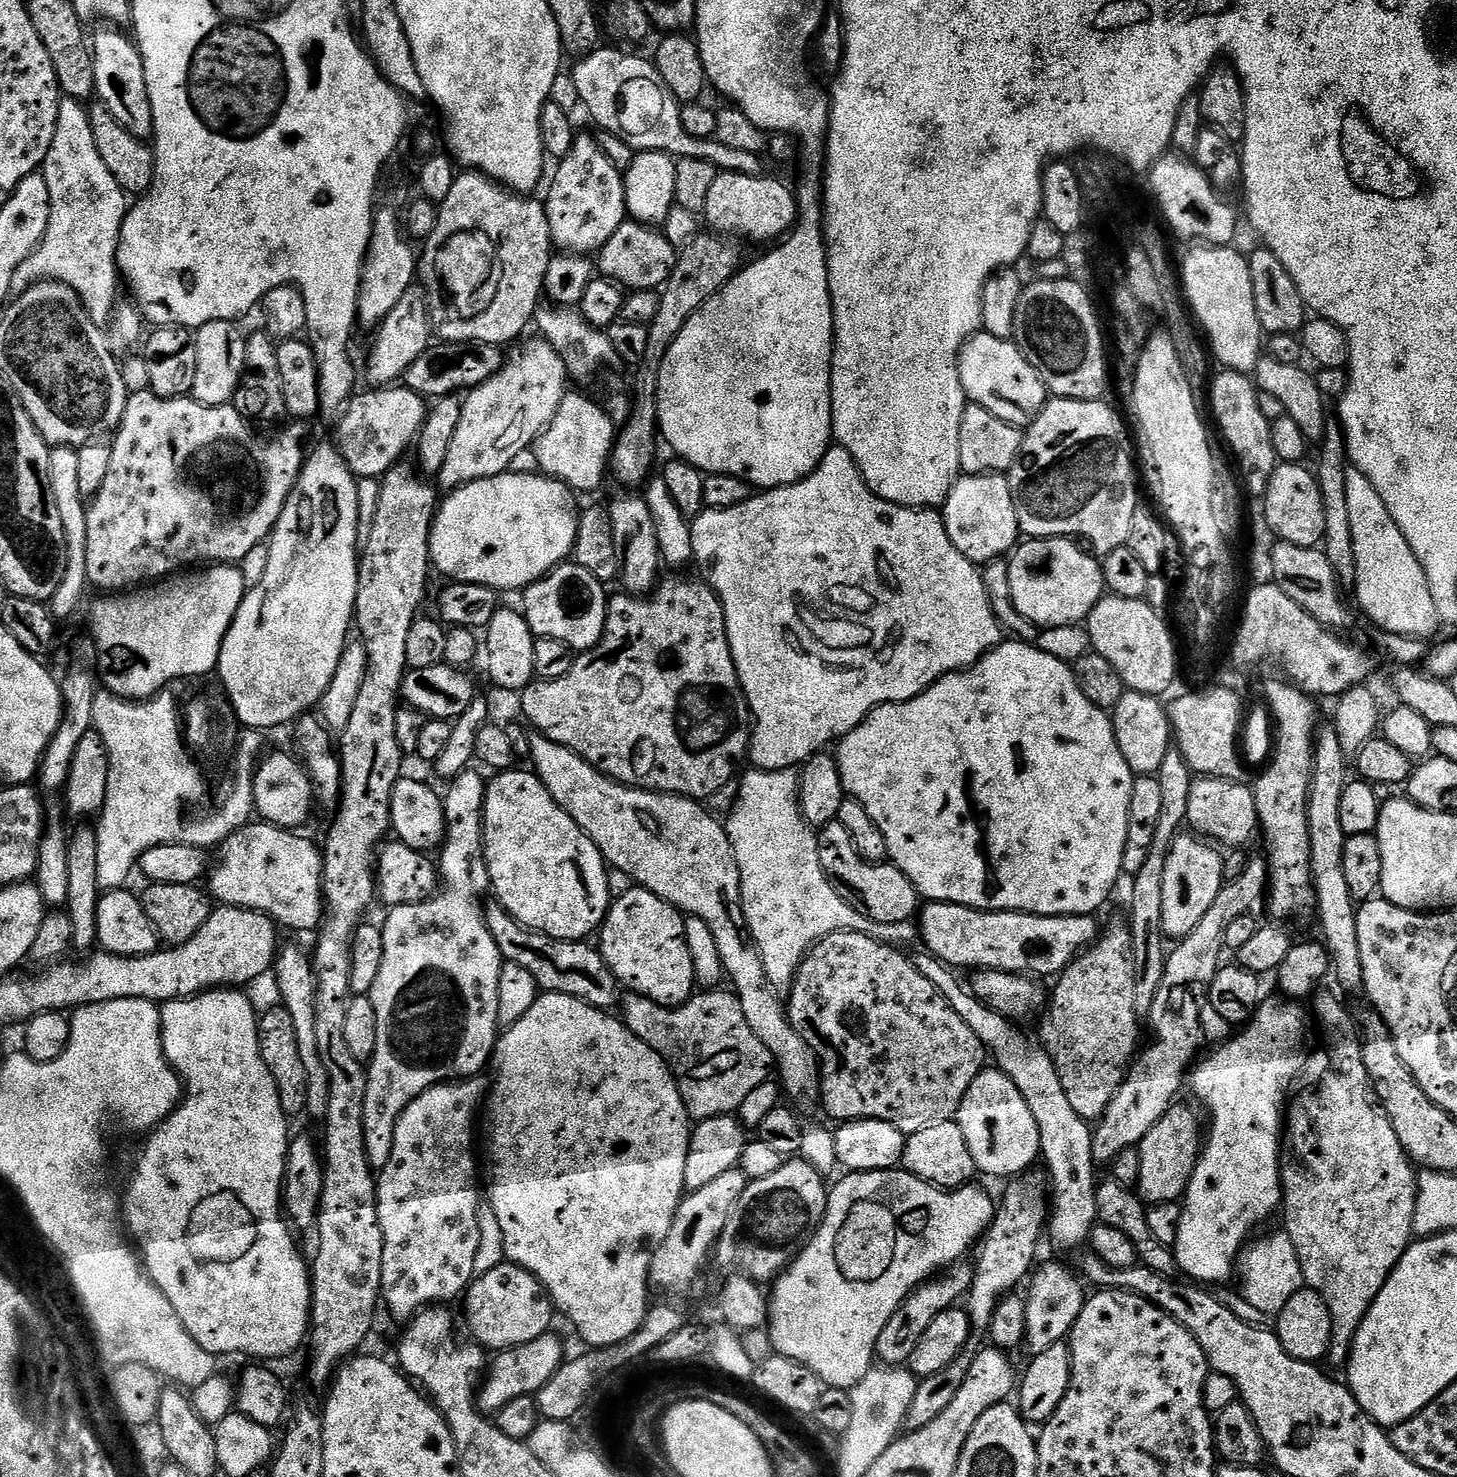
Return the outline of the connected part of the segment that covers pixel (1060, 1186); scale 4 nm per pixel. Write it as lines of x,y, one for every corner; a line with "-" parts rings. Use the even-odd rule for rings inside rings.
927,952
913,955
915,969
924,978
934,983
951,1008
966,1026
978,1035
981,1045
994,1058
995,1067
1004,1072
1026,1101
1030,1114
1034,1115
1039,1128
1039,1144
1043,1164
1046,1164
1046,1176
1050,1191
1050,1215
1046,1234
1054,1249
1070,1252
1087,1243
1089,1234
1098,1220
1097,1192
1098,1165
1092,1154
1093,1129
1091,1125
1075,1113
1067,1101
1066,1092
1059,1081
1055,1059
1036,1048
1010,1021
1000,1012
994,1011
983,1001
977,999
971,991
962,988
957,976
947,965

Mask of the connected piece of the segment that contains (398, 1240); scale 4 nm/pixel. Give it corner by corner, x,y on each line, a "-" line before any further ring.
469,1078
466,1080
454,1080
443,1084
435,1084
427,1088
396,1120
394,1126
394,1150
390,1150
390,1162
386,1162
384,1168
379,1169
376,1182
376,1201
378,1202
378,1222
382,1226
382,1282
380,1283
380,1295
383,1307
388,1307
388,1312
396,1320
411,1321
420,1315
429,1306
444,1306
455,1296
463,1297
467,1293
474,1277
474,1257
477,1255
479,1244
478,1208
482,1201
482,1188
476,1185
476,1152
472,1149
472,1127
476,1124
476,1111
481,1111
486,1097
490,1091
489,1081
484,1078

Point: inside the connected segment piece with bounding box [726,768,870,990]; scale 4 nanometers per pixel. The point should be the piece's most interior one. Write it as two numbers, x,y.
789,905

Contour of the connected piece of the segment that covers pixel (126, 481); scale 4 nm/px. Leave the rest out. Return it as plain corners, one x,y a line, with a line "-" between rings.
150,390
131,393
128,397
126,414
114,433
116,441
111,441
110,444
112,450
110,470
102,481
101,489
91,497
90,503
87,505
86,574
89,585
93,589
101,588
99,591
104,594
120,594
125,590
136,590
141,586
159,582
169,574
176,574
181,570
191,569
193,566
239,565
241,563
239,560
246,559
260,543
263,545
271,537
290,494
296,489
300,472
304,469
306,461
306,451
304,452
305,425
300,422
292,422
289,425
289,428
281,436
276,436
273,440
259,440
252,433
253,425
245,420
242,414
238,414
236,408
227,404
206,406
191,398
167,400
166,398
158,398

